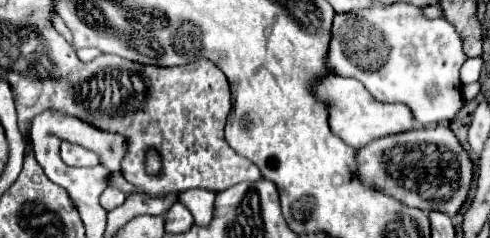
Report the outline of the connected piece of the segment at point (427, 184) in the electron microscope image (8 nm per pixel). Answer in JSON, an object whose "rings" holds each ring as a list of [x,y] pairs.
{"rings":[[[444,125],[374,139],[356,151],[356,163],[362,185],[422,211],[442,211],[446,215],[456,215],[472,183],[470,155],[460,147],[456,135]]]}

